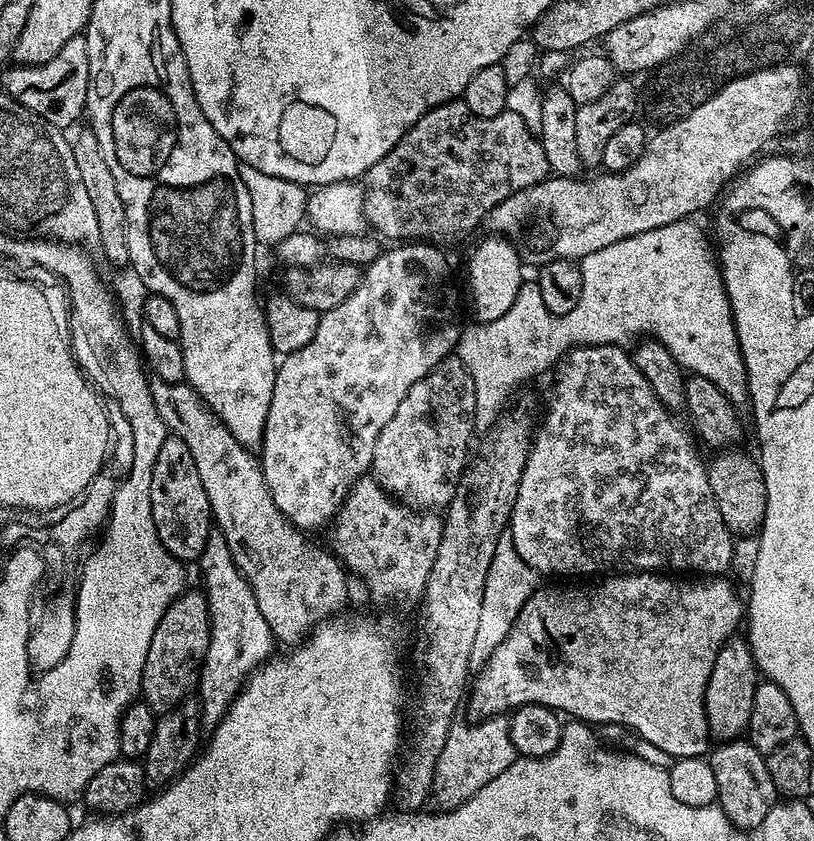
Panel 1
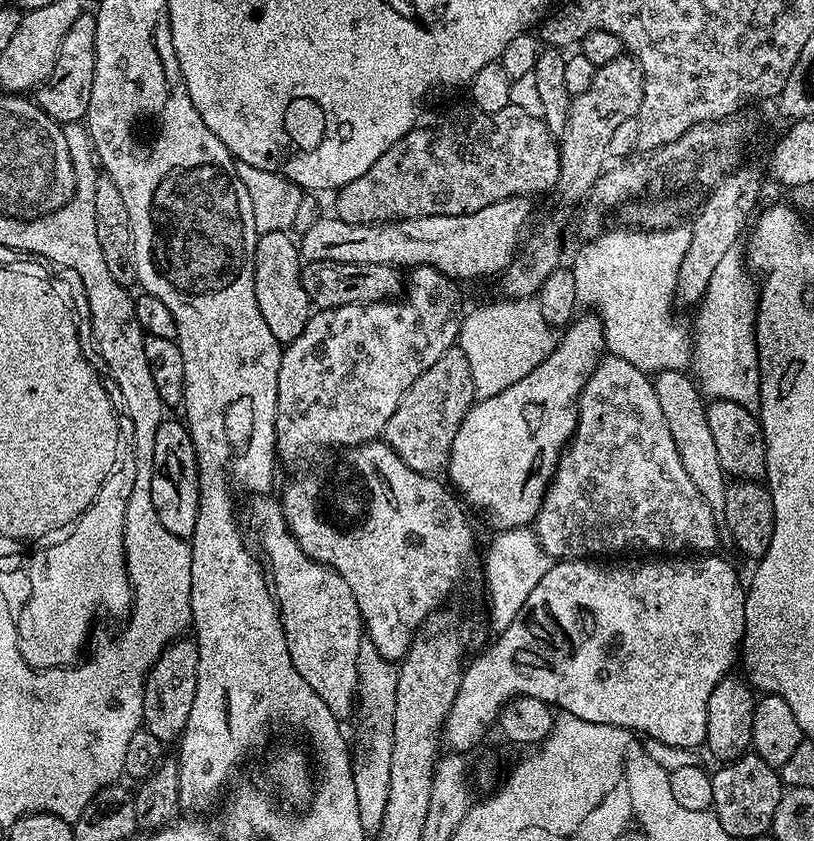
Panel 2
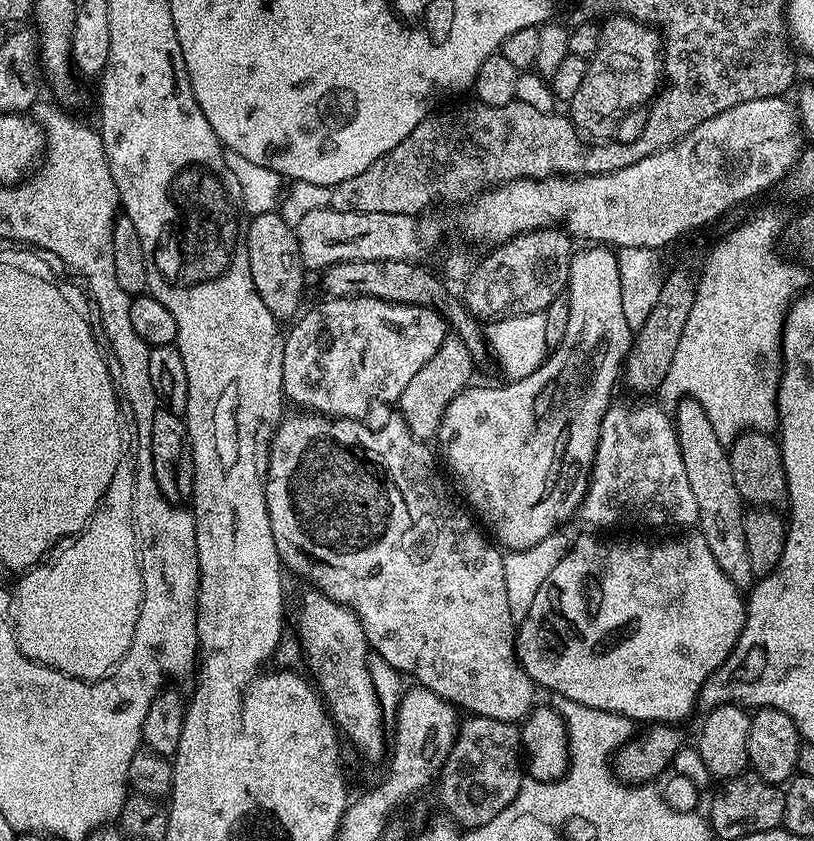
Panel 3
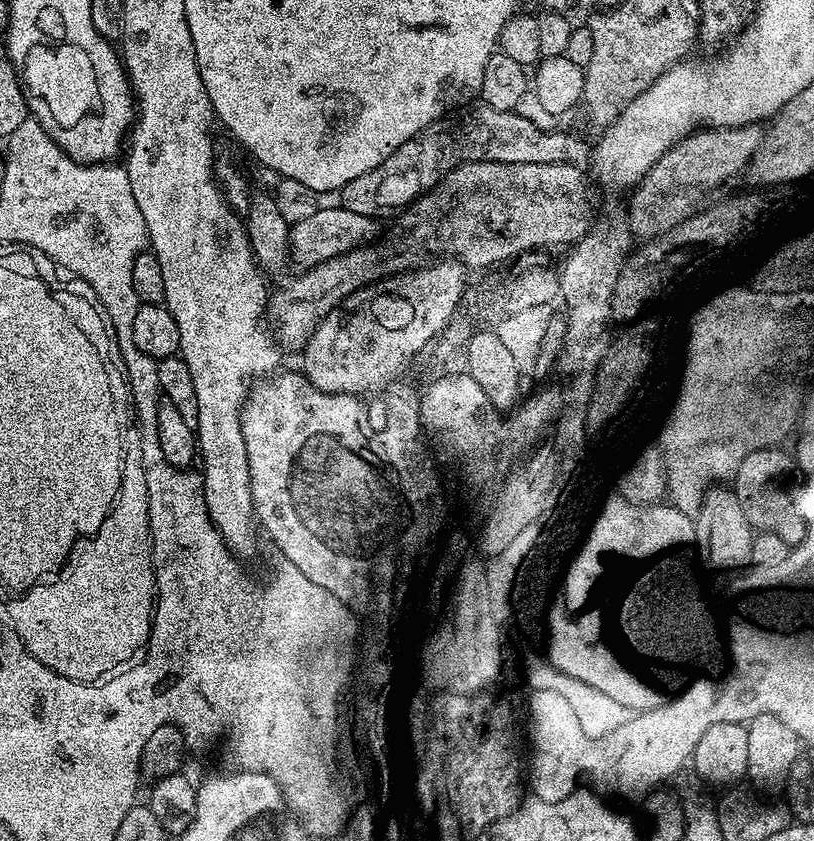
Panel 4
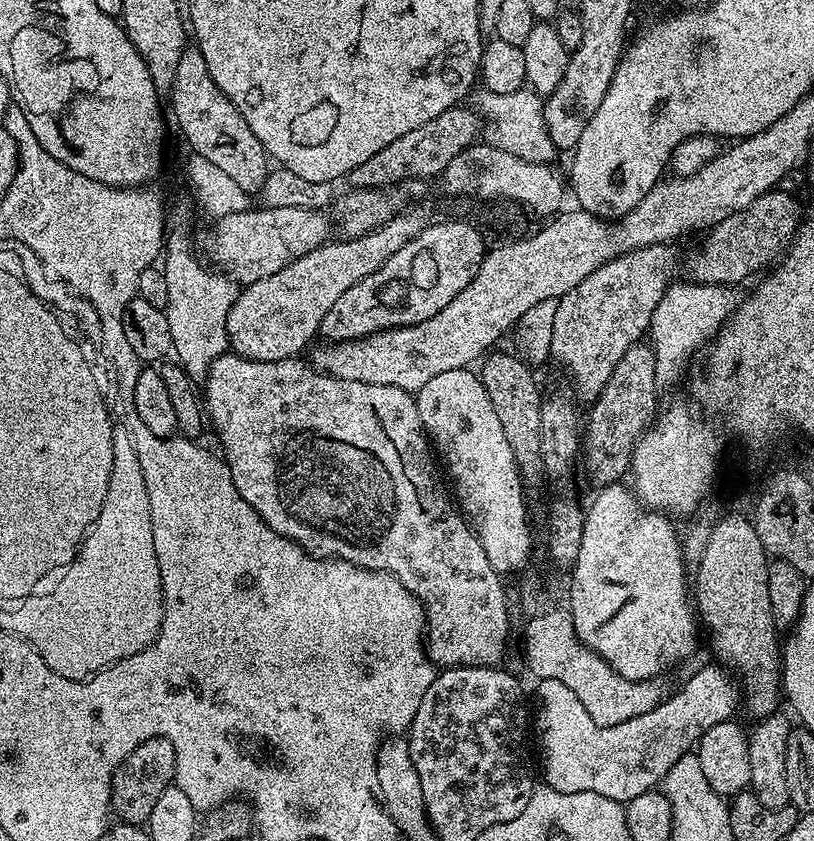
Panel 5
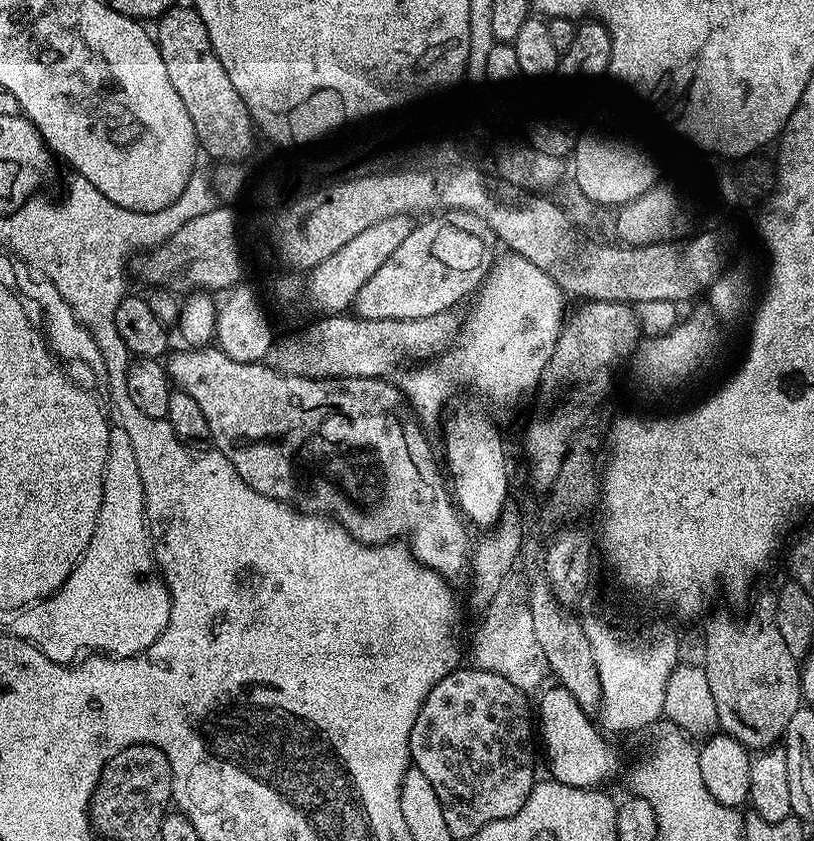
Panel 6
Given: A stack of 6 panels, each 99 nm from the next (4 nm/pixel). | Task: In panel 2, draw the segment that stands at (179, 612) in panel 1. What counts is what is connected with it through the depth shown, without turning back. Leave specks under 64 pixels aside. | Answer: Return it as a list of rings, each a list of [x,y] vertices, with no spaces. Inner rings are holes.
[[[177,638],[164,648],[148,672],[147,678],[144,679],[142,728],[143,731],[154,734],[154,738],[158,738],[165,746],[171,745],[171,740],[172,743],[179,741],[182,730],[186,726],[186,718],[190,718],[190,710],[194,703],[194,690],[198,686],[197,666],[198,646],[195,639]]]

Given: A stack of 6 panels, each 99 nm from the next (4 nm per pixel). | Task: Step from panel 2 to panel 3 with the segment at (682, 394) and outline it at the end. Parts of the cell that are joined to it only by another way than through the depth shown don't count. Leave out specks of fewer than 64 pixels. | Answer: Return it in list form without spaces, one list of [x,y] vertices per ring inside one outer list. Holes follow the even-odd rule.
[[[684,398],[675,405],[674,410],[682,466],[686,466],[686,478],[690,478],[694,502],[698,502],[698,531],[706,538],[706,546],[710,546],[714,558],[718,558],[718,566],[725,570],[743,569],[748,562],[746,542],[742,534],[746,502],[738,494],[738,486],[734,482],[729,449],[716,436],[706,411],[698,401]]]

